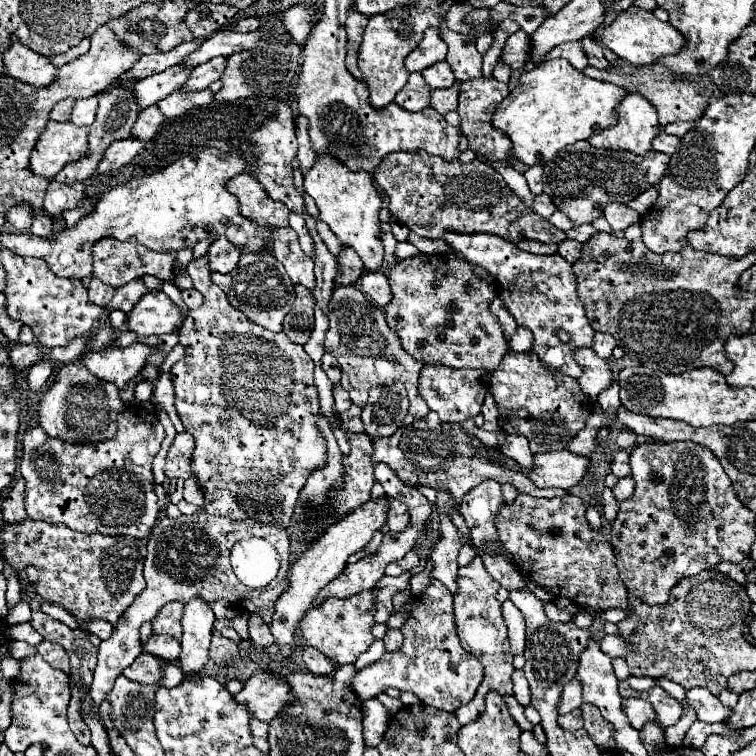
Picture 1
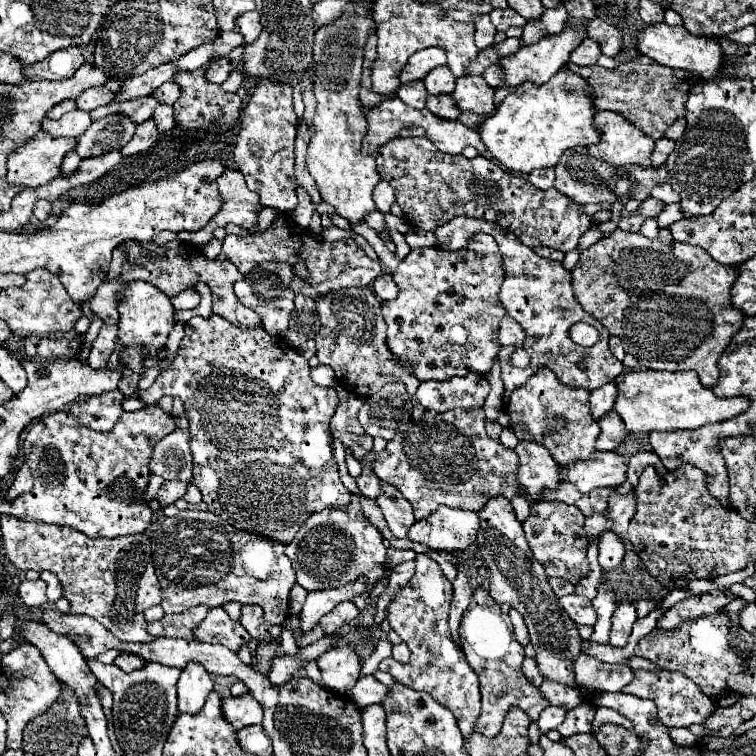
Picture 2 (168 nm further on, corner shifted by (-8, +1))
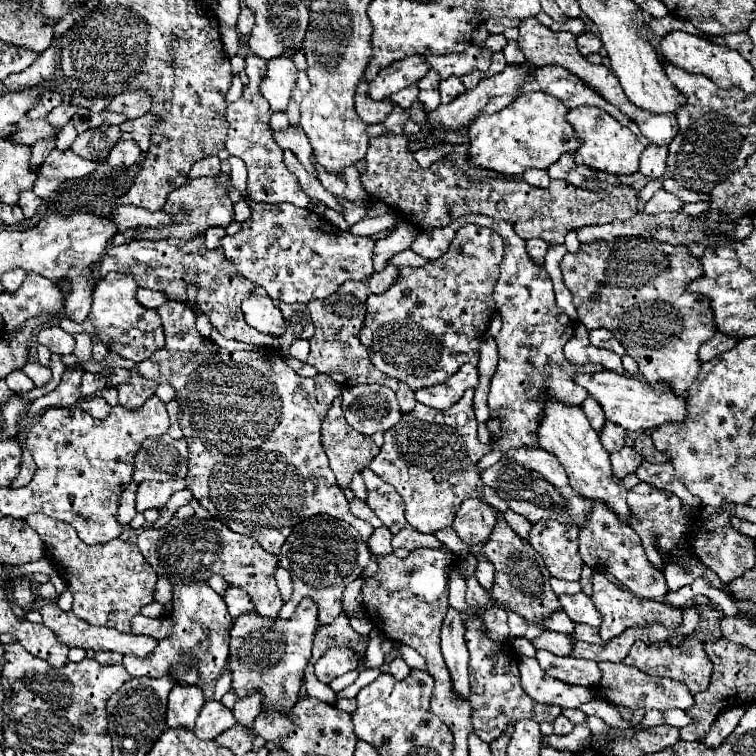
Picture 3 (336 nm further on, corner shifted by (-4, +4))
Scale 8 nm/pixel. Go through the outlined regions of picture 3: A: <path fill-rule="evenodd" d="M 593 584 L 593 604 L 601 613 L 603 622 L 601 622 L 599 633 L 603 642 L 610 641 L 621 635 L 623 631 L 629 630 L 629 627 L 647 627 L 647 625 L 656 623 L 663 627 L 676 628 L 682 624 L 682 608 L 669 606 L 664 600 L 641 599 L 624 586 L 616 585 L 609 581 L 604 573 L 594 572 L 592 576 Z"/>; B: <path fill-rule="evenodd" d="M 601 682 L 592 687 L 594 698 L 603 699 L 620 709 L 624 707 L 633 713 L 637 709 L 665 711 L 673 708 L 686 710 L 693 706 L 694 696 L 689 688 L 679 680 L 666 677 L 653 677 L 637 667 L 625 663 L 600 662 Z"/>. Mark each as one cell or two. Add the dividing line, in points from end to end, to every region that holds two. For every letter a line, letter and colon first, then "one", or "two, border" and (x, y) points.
A: one
B: one

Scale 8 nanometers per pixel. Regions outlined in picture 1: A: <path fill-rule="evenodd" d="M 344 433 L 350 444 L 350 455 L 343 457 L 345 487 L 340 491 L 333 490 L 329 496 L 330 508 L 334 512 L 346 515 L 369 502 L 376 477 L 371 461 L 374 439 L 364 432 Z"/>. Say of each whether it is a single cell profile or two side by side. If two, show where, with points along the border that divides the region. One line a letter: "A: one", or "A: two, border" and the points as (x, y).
A: one

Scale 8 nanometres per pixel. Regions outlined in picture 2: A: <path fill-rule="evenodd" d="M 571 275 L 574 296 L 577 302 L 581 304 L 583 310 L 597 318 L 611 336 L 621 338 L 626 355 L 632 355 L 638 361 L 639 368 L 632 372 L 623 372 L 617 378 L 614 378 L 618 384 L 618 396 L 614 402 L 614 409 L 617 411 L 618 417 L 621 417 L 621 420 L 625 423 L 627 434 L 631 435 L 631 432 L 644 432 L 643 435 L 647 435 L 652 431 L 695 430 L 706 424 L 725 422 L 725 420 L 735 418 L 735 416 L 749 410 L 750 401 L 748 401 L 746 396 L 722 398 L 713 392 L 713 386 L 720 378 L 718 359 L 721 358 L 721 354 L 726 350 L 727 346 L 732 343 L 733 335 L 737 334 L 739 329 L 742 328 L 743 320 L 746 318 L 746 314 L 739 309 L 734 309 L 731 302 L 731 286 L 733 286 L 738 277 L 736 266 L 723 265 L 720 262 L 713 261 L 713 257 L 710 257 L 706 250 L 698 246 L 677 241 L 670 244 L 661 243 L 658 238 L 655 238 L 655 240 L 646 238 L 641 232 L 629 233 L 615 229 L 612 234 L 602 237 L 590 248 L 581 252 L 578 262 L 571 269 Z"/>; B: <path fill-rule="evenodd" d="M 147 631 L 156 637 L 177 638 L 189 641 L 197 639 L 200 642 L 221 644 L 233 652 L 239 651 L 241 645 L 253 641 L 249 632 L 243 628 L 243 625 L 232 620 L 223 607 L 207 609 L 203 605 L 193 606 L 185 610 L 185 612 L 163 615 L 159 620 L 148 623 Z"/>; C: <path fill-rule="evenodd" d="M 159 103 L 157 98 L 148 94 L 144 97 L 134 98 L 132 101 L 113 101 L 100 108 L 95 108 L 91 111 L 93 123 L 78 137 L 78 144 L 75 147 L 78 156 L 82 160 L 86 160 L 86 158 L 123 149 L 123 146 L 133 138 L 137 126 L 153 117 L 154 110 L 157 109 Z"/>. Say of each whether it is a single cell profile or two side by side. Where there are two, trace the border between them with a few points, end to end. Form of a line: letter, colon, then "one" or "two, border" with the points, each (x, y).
A: two, border (639, 368), (663, 369), (674, 372), (692, 370), (703, 385), (712, 389)
B: two, border (208, 609), (205, 616), (192, 630), (196, 638)
C: two, border (94, 121), (109, 113), (119, 112), (125, 113), (137, 125)

